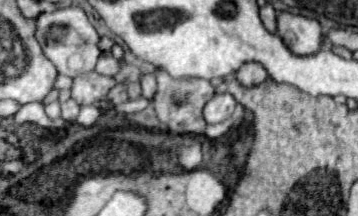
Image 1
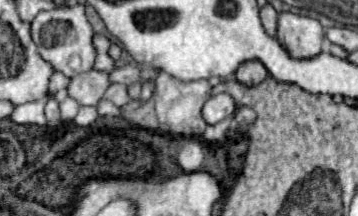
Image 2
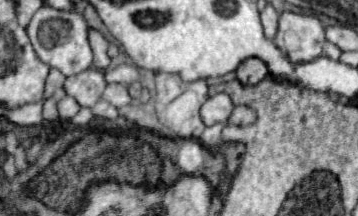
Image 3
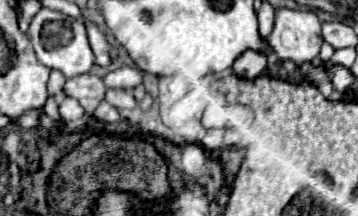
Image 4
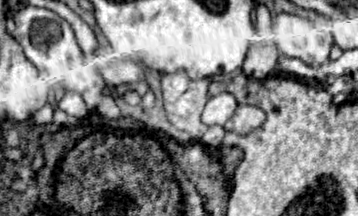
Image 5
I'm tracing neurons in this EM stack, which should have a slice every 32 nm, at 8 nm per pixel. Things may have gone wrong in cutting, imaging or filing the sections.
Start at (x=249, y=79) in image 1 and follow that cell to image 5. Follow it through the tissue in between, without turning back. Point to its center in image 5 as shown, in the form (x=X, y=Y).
(x=261, y=61)

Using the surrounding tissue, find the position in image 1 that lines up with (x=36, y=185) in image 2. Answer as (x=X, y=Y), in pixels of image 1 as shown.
(x=36, y=185)

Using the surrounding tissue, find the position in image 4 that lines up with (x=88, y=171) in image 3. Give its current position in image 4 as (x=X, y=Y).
(x=91, y=174)

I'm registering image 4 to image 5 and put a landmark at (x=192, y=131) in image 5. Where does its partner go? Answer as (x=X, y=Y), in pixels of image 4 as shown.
(x=189, y=136)

